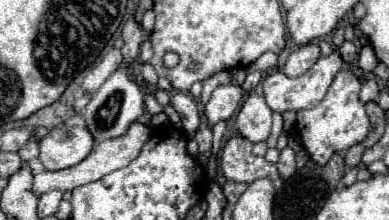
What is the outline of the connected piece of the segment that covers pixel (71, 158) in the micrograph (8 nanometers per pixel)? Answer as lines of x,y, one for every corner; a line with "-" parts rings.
62,123
40,141
40,161
48,171
60,171
84,161
92,149
94,137
86,127

